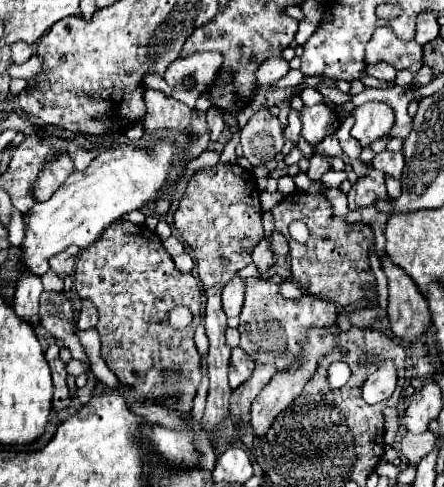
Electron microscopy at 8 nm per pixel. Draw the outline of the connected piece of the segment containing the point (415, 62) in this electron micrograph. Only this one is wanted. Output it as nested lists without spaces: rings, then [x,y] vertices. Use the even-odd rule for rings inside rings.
[[[388,27],[376,29],[372,41],[366,45],[366,65],[386,61],[396,71],[408,69],[416,73],[422,67],[422,47],[416,41],[400,41]]]

